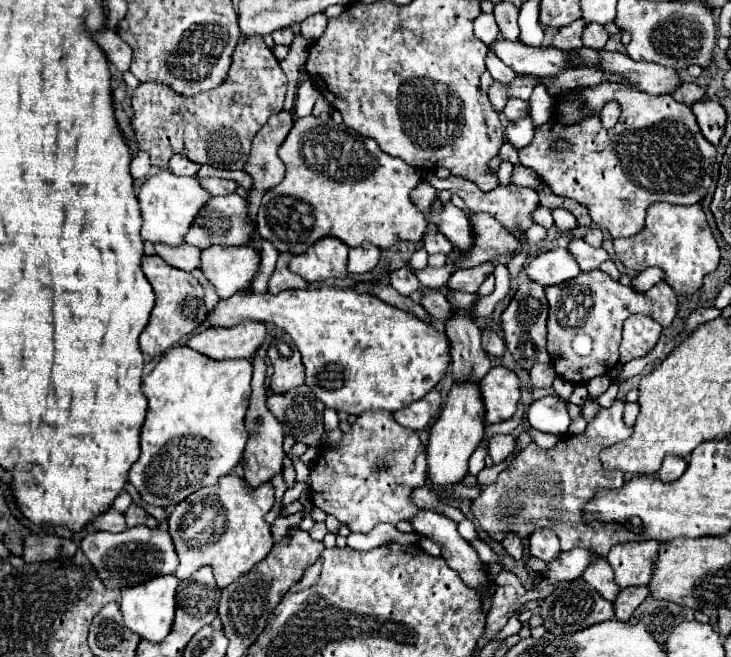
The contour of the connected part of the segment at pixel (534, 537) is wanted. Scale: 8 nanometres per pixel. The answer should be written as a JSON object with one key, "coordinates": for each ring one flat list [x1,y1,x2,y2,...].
{"coordinates":[[537,530,529,538,529,552,539,560,549,562,559,554,559,538,555,538,549,530]]}

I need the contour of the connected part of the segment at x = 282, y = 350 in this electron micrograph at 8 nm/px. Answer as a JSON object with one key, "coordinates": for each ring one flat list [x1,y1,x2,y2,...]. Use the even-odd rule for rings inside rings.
{"coordinates":[[285,332,277,334,271,340,267,354,273,364,273,376,271,376,273,392,285,392,305,382,305,366,289,334]]}

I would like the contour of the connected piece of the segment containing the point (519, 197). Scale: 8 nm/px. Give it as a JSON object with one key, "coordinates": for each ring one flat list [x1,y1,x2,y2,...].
{"coordinates":[[429,174,429,176,421,176,425,182,429,182,431,186,435,186,437,192,441,190,449,190,451,194,457,194,463,198,463,202,467,204,467,210,469,212,489,212,491,216,495,216,503,226,507,226,507,230,513,230,513,228,521,228,521,230,527,230,533,220,531,220,531,212,539,206,539,198,535,194,533,188,523,188,523,186,497,186,495,190,491,192,481,192,477,186,471,186,471,182,463,180,463,178,455,178,455,176,449,176,447,180,439,180,435,174]]}

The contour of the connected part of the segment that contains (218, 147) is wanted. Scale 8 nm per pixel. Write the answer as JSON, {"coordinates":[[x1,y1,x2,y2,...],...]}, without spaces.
{"coordinates":[[241,34,237,48,233,52,229,76,215,90,201,92,197,96,181,96,161,82,143,82,133,90,133,94,131,94,131,108,133,108,131,126,135,132,135,142,137,142,139,150,145,150,149,154,151,166,157,166,157,168,167,168,169,158,173,154,183,154,183,156,191,158,191,162,209,164,209,166,225,168,225,170,241,170,249,158,253,136,261,130,263,124,267,124,271,114,277,114,283,110,285,90,287,90,287,78,277,62,277,58,273,56,271,48,265,46,261,36]]}

